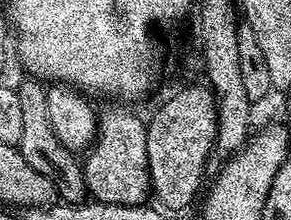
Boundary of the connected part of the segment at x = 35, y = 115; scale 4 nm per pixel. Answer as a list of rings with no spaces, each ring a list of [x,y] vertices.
[[[23,77],[23,80],[17,83],[17,98],[21,100],[24,128],[18,145],[21,157],[25,157],[25,161],[29,161],[33,169],[37,169],[37,173],[42,173],[43,176],[49,177],[49,181],[53,181],[62,202],[84,202],[88,198],[88,193],[83,176],[83,164],[77,158],[76,152],[65,149],[65,145],[57,141],[57,133],[53,133],[53,125],[49,121],[47,87],[34,77]]]

